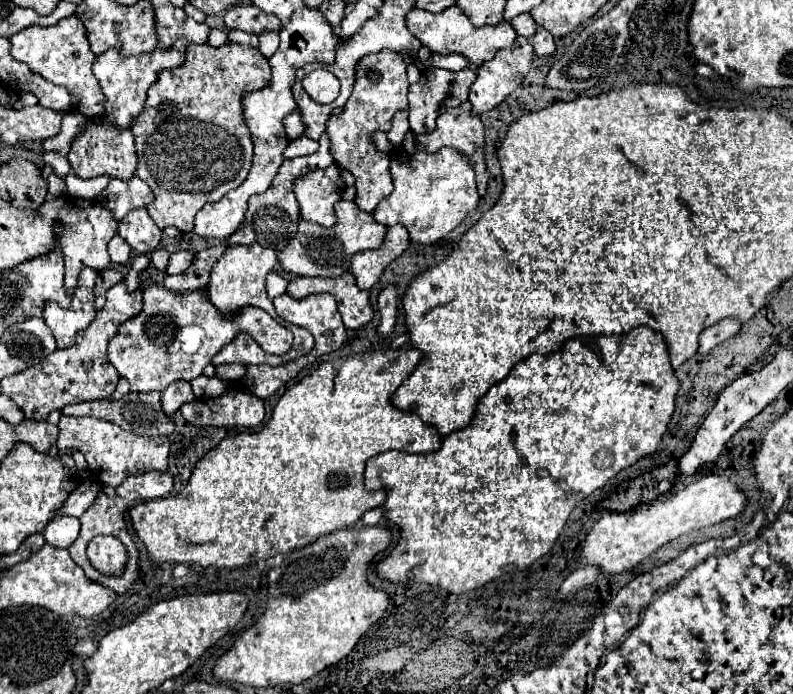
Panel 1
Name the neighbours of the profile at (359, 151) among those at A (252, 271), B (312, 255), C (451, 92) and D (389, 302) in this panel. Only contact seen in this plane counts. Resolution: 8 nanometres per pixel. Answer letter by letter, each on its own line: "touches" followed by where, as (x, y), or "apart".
A: apart
B: touches (361, 209)
C: touches (407, 98)
D: apart

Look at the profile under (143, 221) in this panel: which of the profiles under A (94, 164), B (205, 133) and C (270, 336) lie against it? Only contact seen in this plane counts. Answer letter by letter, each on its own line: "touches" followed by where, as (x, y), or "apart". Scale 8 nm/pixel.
A: apart
B: touches (153, 219)
C: apart

